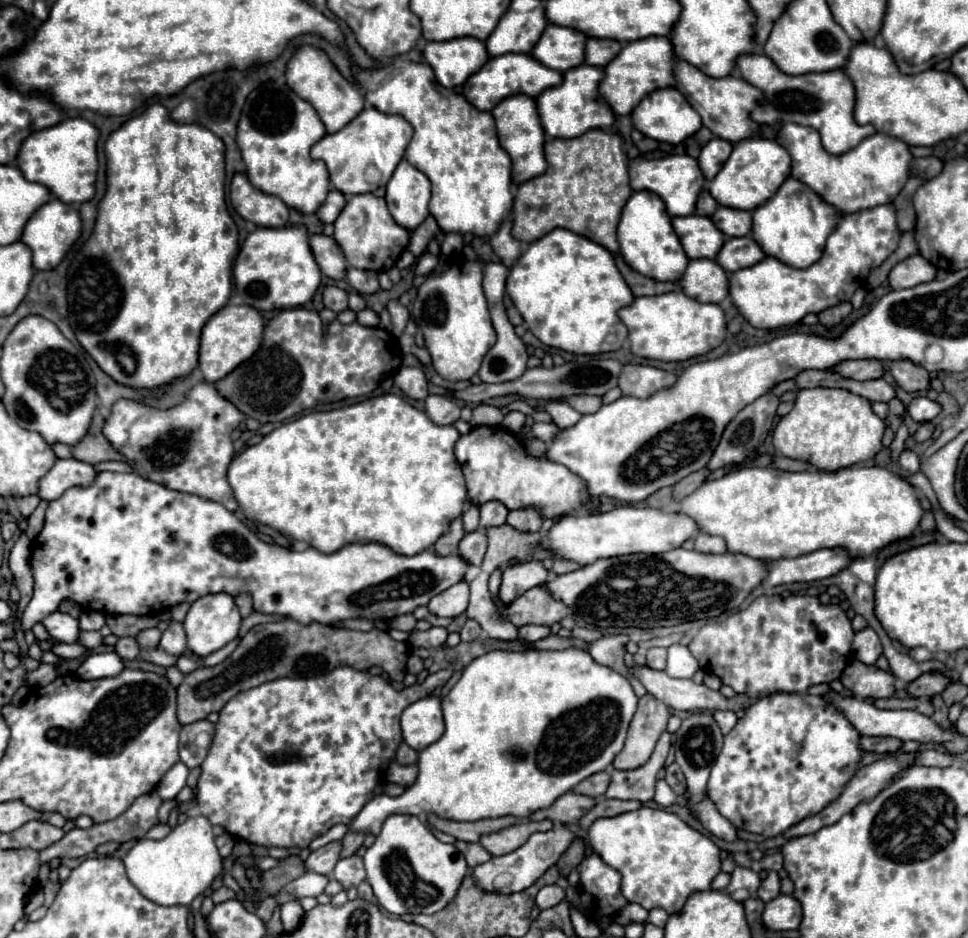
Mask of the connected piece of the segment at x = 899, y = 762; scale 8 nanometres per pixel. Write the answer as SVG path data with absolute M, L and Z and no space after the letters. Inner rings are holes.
M899 751L895 757L887 757L887 759L881 759L881 761L871 763L871 765L859 767L859 771L857 771L857 773L853 775L853 779L843 787L841 795L839 795L835 801L831 801L823 811L819 811L819 813L815 813L815 815L811 815L811 817L805 817L803 821L799 821L799 823L793 825L791 829L787 829L783 835L785 835L787 839L795 839L795 837L803 837L803 835L815 833L815 831L819 831L821 827L835 825L835 823L837 823L845 813L849 813L857 803L873 799L885 785L889 785L889 781L893 781L893 777L895 777L901 769L909 767L911 761L913 761L913 755L911 755L911 753L903 753L903 751Z

